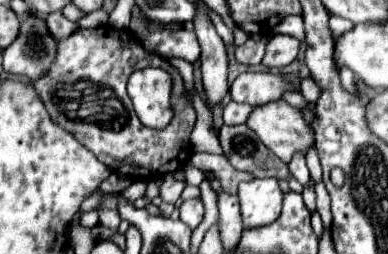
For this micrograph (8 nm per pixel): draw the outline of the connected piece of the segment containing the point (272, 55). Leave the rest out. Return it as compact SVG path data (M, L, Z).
M277 34L277 36L271 36L267 40L267 50L265 50L265 56L263 56L263 64L265 66L287 66L295 60L299 52L299 40L293 38L293 36L283 36L283 34Z

